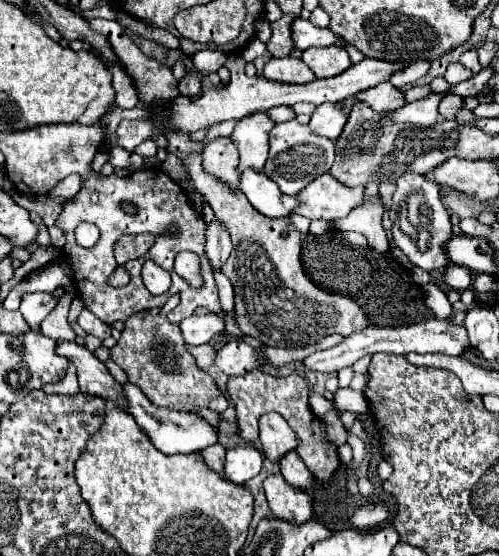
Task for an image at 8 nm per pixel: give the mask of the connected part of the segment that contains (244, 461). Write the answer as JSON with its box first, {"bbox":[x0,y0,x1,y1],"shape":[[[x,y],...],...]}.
{"bbox":[225,444,263,484],"shape":[[[239,444],[239,446],[227,450],[225,478],[235,484],[245,484],[247,480],[251,480],[259,474],[261,464],[263,464],[263,456],[257,446]]]}

